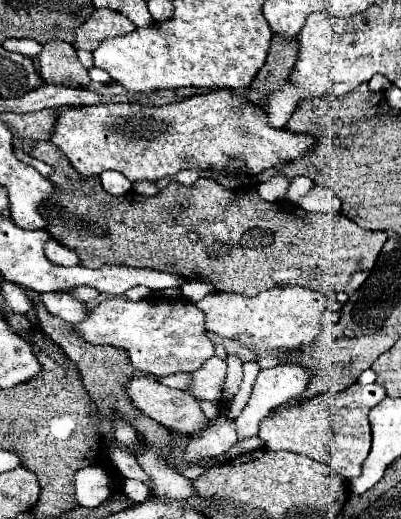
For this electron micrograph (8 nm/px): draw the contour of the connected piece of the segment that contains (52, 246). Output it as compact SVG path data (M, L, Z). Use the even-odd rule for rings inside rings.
M50 238L46 244L44 244L44 254L46 258L52 262L52 264L58 264L58 266L76 266L80 260L76 256L76 252L72 252L70 248L58 244L54 238Z

